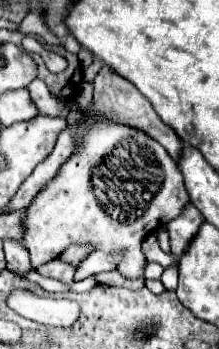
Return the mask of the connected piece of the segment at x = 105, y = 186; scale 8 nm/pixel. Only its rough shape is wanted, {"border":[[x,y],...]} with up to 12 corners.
{"border":[[76,101],[78,149],[22,219],[32,267],[70,245],[122,253],[184,211],[178,165]]}

